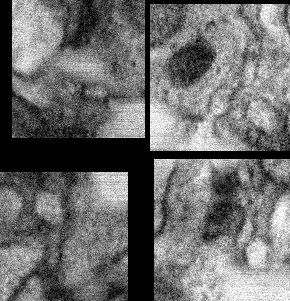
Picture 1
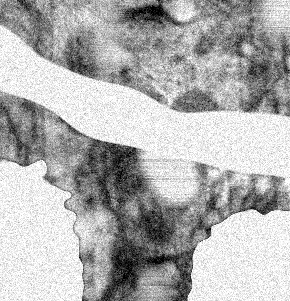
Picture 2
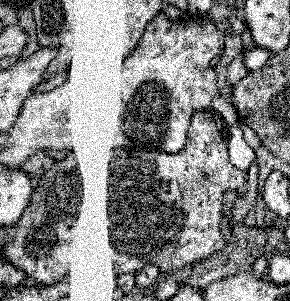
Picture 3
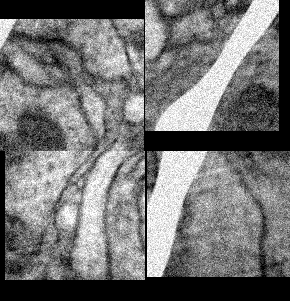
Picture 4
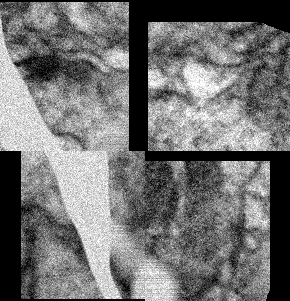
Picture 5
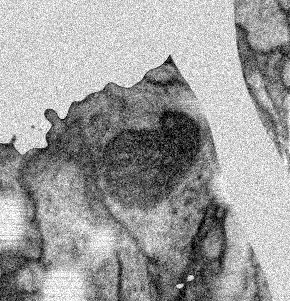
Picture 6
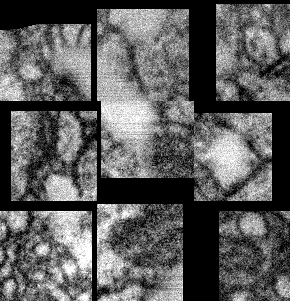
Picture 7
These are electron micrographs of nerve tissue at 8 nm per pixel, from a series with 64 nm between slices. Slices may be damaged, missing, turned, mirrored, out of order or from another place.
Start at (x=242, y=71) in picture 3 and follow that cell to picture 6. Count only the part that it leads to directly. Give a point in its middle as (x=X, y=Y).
(x=213, y=246)

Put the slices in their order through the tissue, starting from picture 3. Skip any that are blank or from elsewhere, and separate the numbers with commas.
3, 2, 7, 5, 1, 4, 6

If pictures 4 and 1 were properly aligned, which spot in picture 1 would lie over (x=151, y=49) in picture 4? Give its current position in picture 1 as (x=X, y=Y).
(x=54, y=32)

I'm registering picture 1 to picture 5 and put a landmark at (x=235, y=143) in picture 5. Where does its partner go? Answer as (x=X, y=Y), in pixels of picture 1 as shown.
(x=220, y=60)

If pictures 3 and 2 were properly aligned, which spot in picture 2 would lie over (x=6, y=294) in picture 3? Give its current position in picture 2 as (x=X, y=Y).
(x=179, y=284)

